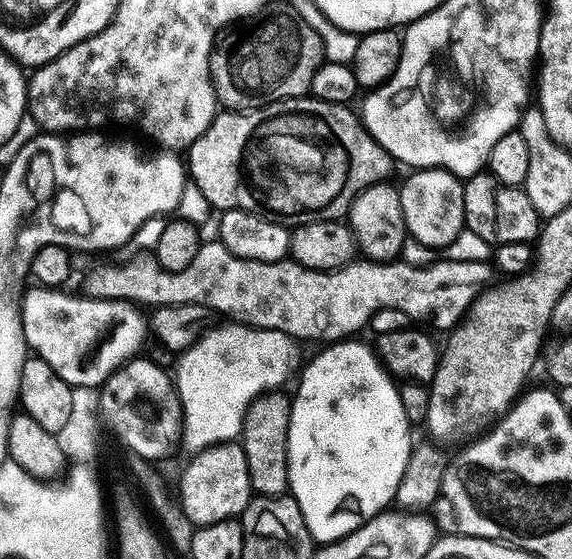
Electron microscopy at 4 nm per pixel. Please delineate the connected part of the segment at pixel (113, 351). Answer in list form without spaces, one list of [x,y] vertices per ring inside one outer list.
[[[31,287],[22,294],[23,337],[30,352],[45,359],[65,383],[73,387],[102,386],[116,369],[138,354],[139,319],[124,301],[100,301],[63,292],[67,291]]]

